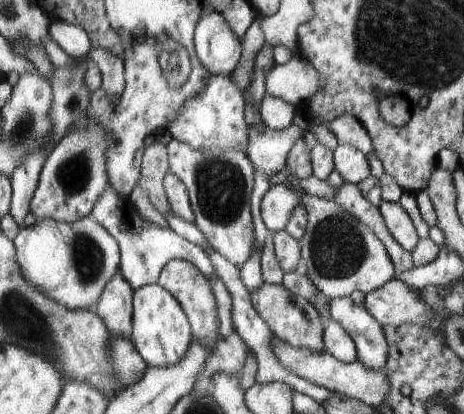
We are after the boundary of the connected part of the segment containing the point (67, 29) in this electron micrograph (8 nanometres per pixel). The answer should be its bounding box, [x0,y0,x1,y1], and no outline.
[48,22,92,59]

